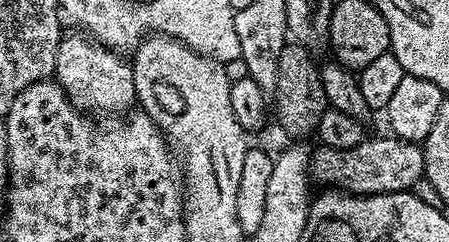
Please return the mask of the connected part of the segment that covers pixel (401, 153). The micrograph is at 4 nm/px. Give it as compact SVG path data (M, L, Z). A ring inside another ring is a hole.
M393 134L363 138L348 150L318 146L312 152L312 176L322 186L352 192L356 196L408 192L416 181L426 175L422 144L413 140L400 140Z

